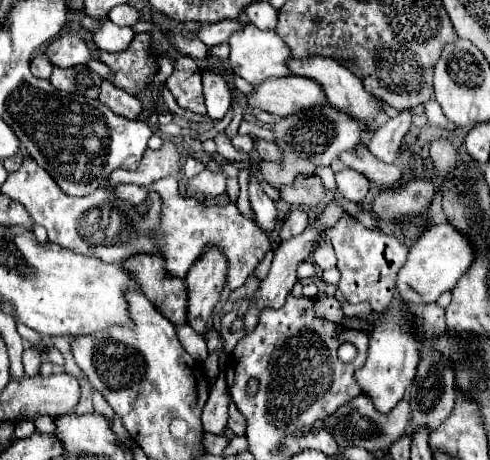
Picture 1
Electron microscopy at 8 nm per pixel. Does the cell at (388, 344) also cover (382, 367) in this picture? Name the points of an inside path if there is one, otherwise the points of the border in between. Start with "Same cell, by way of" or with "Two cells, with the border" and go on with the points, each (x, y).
Same cell, by way of (388, 356)

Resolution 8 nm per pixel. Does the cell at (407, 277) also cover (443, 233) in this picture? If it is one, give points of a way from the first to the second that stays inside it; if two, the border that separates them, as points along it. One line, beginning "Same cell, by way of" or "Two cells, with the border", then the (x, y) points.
Same cell, by way of (421, 252)

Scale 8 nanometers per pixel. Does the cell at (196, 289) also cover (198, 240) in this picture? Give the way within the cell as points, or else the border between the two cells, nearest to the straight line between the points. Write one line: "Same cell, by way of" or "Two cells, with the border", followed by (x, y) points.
Two cells, with the border (185, 280), (189, 269), (204, 256), (204, 252), (208, 248), (218, 248), (222, 252), (222, 256), (225, 256), (228, 265), (225, 273), (224, 287)

